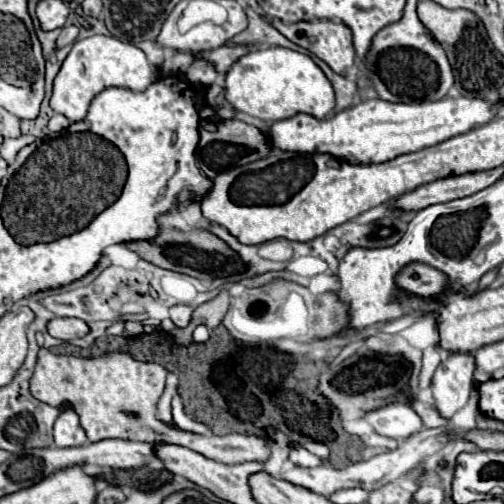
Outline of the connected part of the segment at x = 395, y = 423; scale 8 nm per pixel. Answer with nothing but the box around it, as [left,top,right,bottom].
[365,403,425,439]

